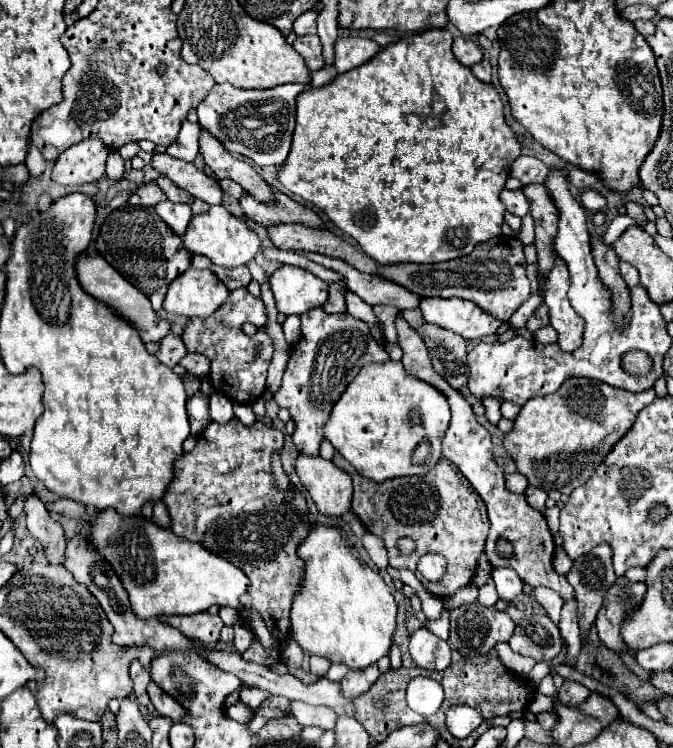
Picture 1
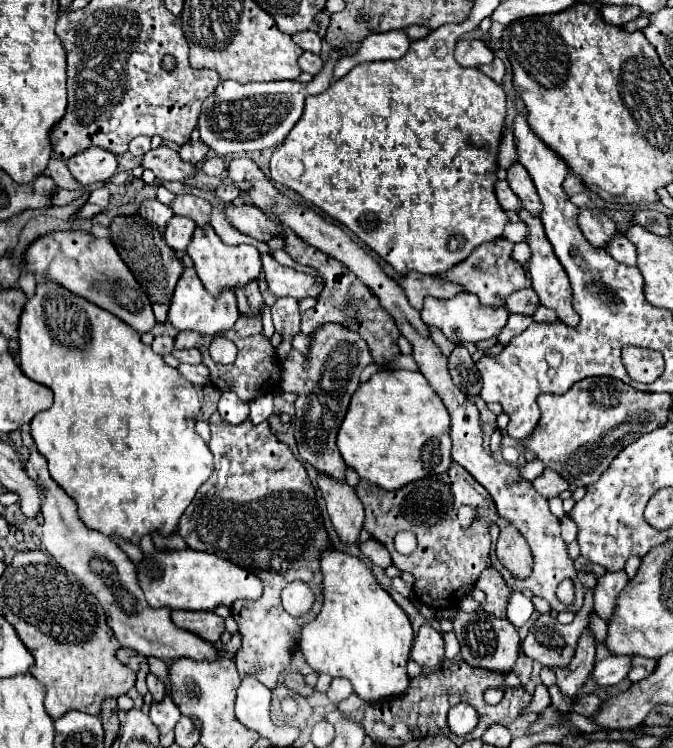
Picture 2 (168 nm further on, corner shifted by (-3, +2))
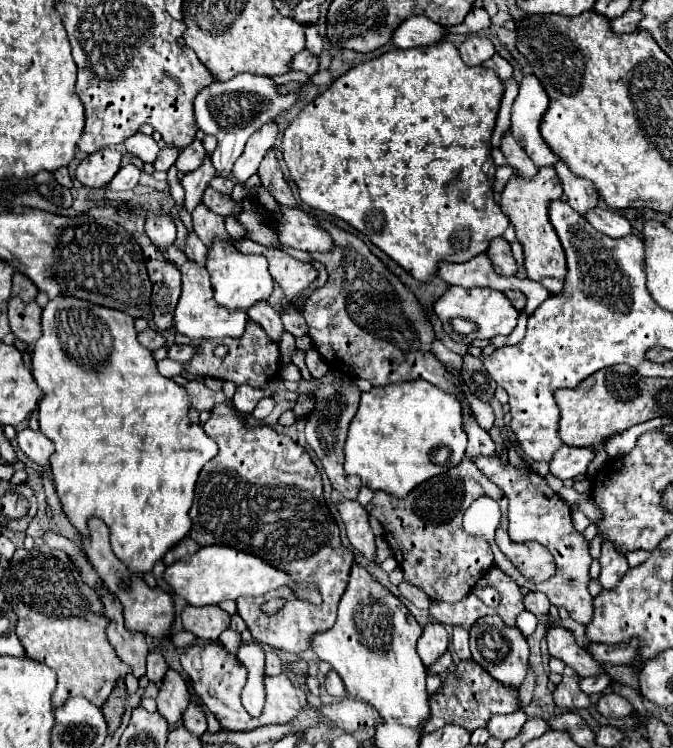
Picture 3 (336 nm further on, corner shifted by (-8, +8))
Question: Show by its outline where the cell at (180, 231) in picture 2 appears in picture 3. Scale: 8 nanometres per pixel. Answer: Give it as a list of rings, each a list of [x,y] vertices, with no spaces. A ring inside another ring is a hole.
[[[191,232],[189,238],[187,238],[185,254],[187,254],[187,258],[191,258],[193,262],[197,262],[199,266],[205,266],[205,254],[207,254],[207,248],[205,248],[205,244],[197,238],[195,232]]]

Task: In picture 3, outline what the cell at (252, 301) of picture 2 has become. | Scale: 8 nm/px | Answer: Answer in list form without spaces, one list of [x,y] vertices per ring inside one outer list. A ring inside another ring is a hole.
[[[259,302],[259,304],[255,304],[247,314],[249,314],[249,318],[251,318],[253,322],[257,322],[257,324],[269,334],[269,338],[271,338],[273,342],[279,344],[279,340],[281,340],[285,328],[283,328],[281,316],[271,308],[269,302]]]

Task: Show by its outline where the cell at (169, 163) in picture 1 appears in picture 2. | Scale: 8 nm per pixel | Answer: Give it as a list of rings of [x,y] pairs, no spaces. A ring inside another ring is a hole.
[[[160,146],[144,154],[142,168],[148,168],[156,174],[158,180],[180,180],[188,182],[196,176],[196,166],[188,164],[178,156],[176,150]]]

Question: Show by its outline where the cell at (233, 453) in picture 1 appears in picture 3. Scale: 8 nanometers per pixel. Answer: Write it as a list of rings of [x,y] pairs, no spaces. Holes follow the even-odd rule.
[[[217,404],[211,410],[211,418],[203,424],[203,430],[209,438],[213,438],[217,442],[219,452],[217,452],[217,458],[207,462],[199,474],[199,480],[195,486],[193,508],[189,512],[191,520],[193,520],[193,530],[189,536],[199,546],[219,544],[219,546],[231,546],[235,550],[255,554],[255,556],[263,558],[265,562],[273,564],[275,568],[287,570],[295,582],[301,582],[301,584],[313,582],[323,596],[321,606],[313,606],[307,600],[299,600],[291,588],[279,588],[275,592],[275,596],[287,598],[285,608],[281,612],[277,612],[275,616],[267,616],[261,612],[261,604],[267,600],[267,596],[257,598],[257,600],[244,597],[237,599],[239,616],[247,622],[247,628],[251,630],[255,642],[267,644],[275,650],[285,650],[291,654],[305,652],[305,650],[309,650],[309,642],[311,642],[313,634],[325,632],[333,626],[335,616],[337,616],[337,604],[339,604],[341,594],[347,588],[349,572],[353,566],[353,552],[343,548],[343,544],[339,540],[339,526],[335,524],[333,516],[329,514],[329,508],[321,494],[323,492],[321,474],[319,474],[315,462],[311,460],[309,452],[303,446],[299,446],[285,434],[277,434],[269,426],[247,428],[243,418],[237,416],[227,404]]]

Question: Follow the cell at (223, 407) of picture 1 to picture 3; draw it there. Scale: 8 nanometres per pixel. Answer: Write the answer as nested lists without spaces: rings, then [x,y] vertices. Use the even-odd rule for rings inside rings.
[[[275,378],[264,390],[261,390],[261,388],[251,388],[251,386],[237,386],[237,392],[233,396],[233,406],[241,414],[251,414],[253,408],[257,406],[257,402],[263,397],[270,397],[281,384],[283,384],[283,380]]]

